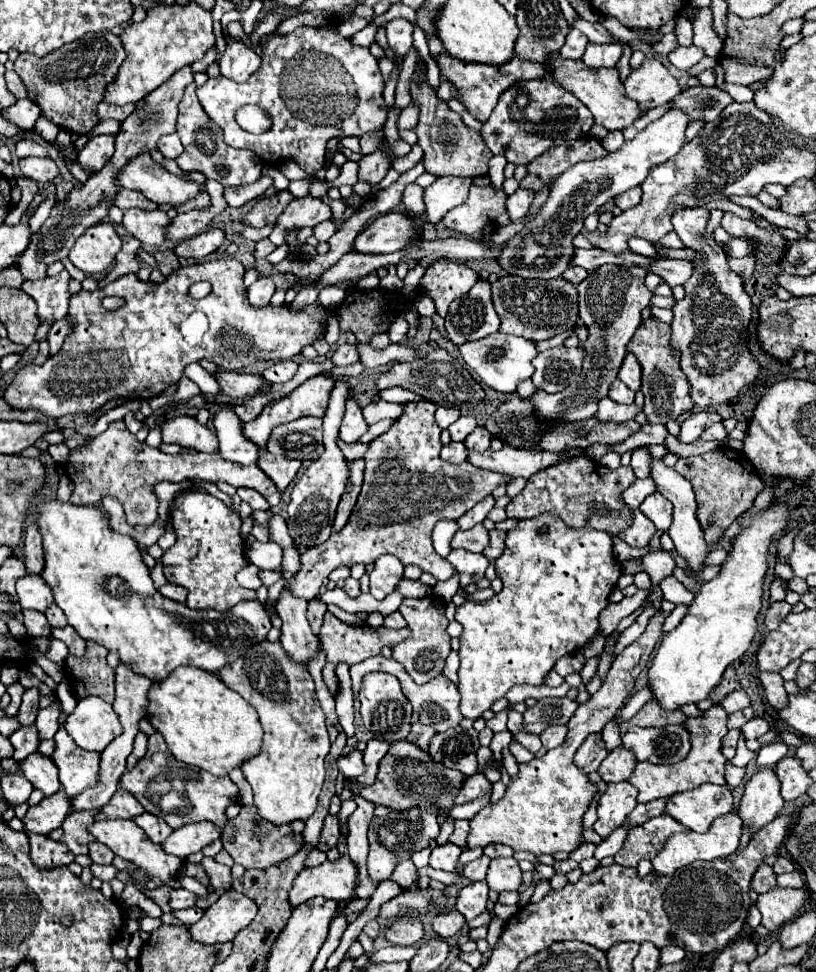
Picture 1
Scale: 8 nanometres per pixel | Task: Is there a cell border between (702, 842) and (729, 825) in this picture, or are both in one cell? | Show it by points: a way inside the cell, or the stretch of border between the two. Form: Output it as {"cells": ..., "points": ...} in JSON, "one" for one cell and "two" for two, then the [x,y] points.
{"cells":"one","points":[[714,840]]}

